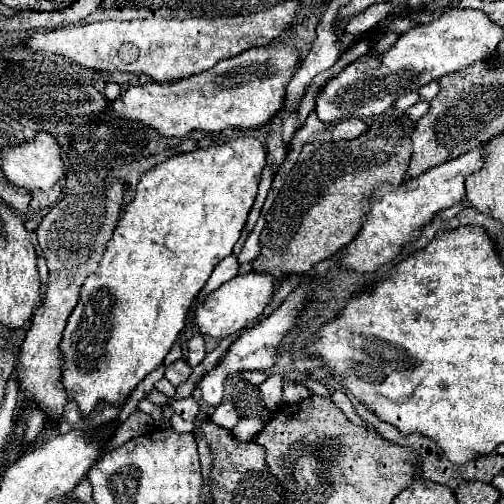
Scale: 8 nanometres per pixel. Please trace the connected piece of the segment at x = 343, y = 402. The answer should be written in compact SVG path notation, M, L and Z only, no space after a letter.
M341 390L335 391L331 396L331 400L352 423L367 426L366 422L357 415L356 410L344 392Z

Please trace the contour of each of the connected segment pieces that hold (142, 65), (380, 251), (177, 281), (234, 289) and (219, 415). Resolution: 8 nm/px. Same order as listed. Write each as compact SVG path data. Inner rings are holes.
M288 1L288 5L276 5L272 11L260 11L252 15L234 15L234 17L218 17L218 19L148 19L148 21L96 21L88 25L68 25L58 31L38 31L36 35L22 41L22 47L32 53L54 53L76 61L80 67L94 69L100 73L126 71L126 73L144 73L158 83L186 79L204 69L214 67L218 61L234 57L250 47L268 45L274 37L280 35L284 27L296 15L296 1Z
M488 143L478 145L476 149L446 161L426 173L422 173L416 179L406 179L400 187L394 187L390 183L380 185L374 195L372 195L372 209L356 235L356 239L342 251L340 255L340 267L348 271L358 271L358 273L372 273L376 271L382 263L394 259L402 245L412 241L414 237L420 235L420 229L430 223L430 219L456 203L460 203L466 197L466 187L464 179L484 167L484 159L488 155Z
M238 137L218 141L208 149L170 157L142 175L136 195L126 205L96 273L82 285L80 301L68 317L64 337L58 345L62 389L70 401L78 403L84 417L90 417L100 403L120 407L134 387L162 365L184 329L194 297L202 291L214 267L232 253L240 237L258 191L262 169L266 167L264 159L264 145L256 137Z
M248 271L246 275L236 275L234 279L220 285L214 293L206 295L204 303L196 309L196 323L204 335L214 339L224 339L236 331L240 331L248 321L262 315L262 311L270 305L274 295L274 275Z
M222 403L211 415L211 420L216 424L232 429L239 421L238 413L232 403Z

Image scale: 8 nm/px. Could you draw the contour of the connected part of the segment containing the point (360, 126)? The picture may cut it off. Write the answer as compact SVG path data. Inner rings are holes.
M344 119L332 127L332 139L334 141L356 139L364 131L366 131L366 123L362 119Z

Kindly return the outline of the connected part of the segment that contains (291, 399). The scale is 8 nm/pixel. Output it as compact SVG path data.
M284 381L284 393L282 393L282 403L284 405L296 405L304 401L310 395L310 389L304 383L296 381Z

